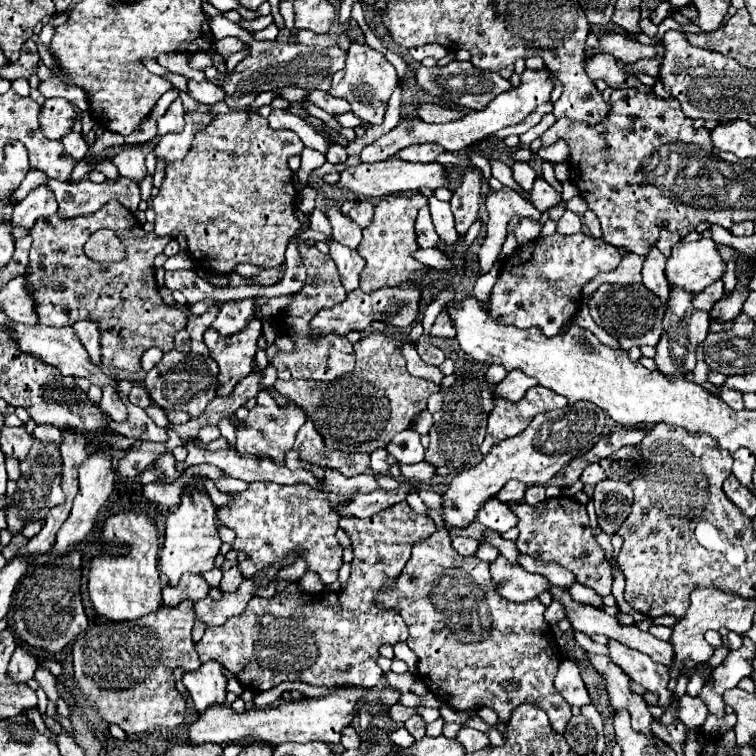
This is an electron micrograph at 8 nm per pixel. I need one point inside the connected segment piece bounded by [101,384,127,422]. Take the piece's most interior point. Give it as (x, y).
(112, 404)

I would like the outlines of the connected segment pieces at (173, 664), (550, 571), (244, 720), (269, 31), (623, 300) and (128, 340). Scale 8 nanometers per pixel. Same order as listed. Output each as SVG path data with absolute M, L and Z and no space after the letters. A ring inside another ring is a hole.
M183 600L175 608L161 606L141 620L89 624L73 644L75 684L103 722L117 724L127 734L143 734L159 726L175 728L183 722L185 700L175 690L173 670L183 664L183 670L189 670L189 664L201 666L191 640L193 622L193 602Z
M519 556L519 564L529 572L543 574L555 586L571 586L577 582L577 576L573 576L573 572L569 572L557 562L543 562L543 560L533 560L529 556Z
M351 686L345 692L331 692L327 696L305 698L301 702L283 702L277 708L267 708L267 710L235 712L227 704L211 704L205 712L197 716L193 724L187 726L187 744L195 744L195 746L205 742L227 744L241 738L253 738L277 746L283 742L305 744L305 742L321 740L321 742L333 742L337 746L333 752L343 754L343 748L339 744L341 730L351 724L357 704L363 700L363 696L365 696L365 688Z
M273 22L268 27L261 31L256 31L252 33L252 36L257 41L263 41L263 40L276 40L278 36L279 30L275 23Z
M613 284L609 292L597 290L591 298L589 310L591 310L593 320L601 328L605 328L611 336L615 336L623 350L629 350L631 346L643 346L643 344L655 346L663 332L661 320L663 320L665 306L643 284L629 284L629 286Z
M115 200L89 216L59 218L57 214L41 218L31 228L33 246L29 252L27 278L33 286L39 324L65 326L81 318L93 318L101 324L103 364L139 372L141 354L153 346L161 352L173 350L175 332L187 326L185 312L167 306L157 294L153 258L163 252L171 236L145 232L133 212L121 208ZM101 228L113 228L127 254L117 264L95 264L83 250L87 236Z

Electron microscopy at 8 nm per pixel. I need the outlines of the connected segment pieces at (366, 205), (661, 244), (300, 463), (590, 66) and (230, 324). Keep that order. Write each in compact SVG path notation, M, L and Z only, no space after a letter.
M361 200L351 212L349 212L349 218L353 222L357 222L361 228L367 228L373 220L373 204L369 200Z
M661 230L661 238L657 242L657 248L669 258L671 256L671 248L679 242L679 234L673 234L673 232L667 232L667 230Z
M294 449L289 450L289 452L286 453L285 466L287 466L287 468L289 468L290 470L293 470L293 468L295 468L295 470L299 468L309 468L309 470L317 472L317 476L319 476L319 474L323 474L319 466L313 466L313 464L307 464L307 462L305 462L304 460L299 460L299 454Z
M611 54L587 56L585 58L585 72L591 80L605 80L607 86L611 86L611 88L639 88L643 92L651 90L651 88L643 86L637 78L631 78L629 74L621 72Z
M255 298L223 302L219 304L219 314L211 324L211 328L217 330L221 336L231 336L235 332L241 332L257 316L259 310L255 306Z

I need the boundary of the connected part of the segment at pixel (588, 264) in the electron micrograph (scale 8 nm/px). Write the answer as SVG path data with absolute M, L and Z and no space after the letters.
M557 232L553 236L537 236L535 240L521 244L515 254L503 262L491 292L489 310L503 324L517 328L539 326L545 336L555 336L577 316L583 286L599 272L615 270L621 258L619 248L585 232L573 236L563 236Z

